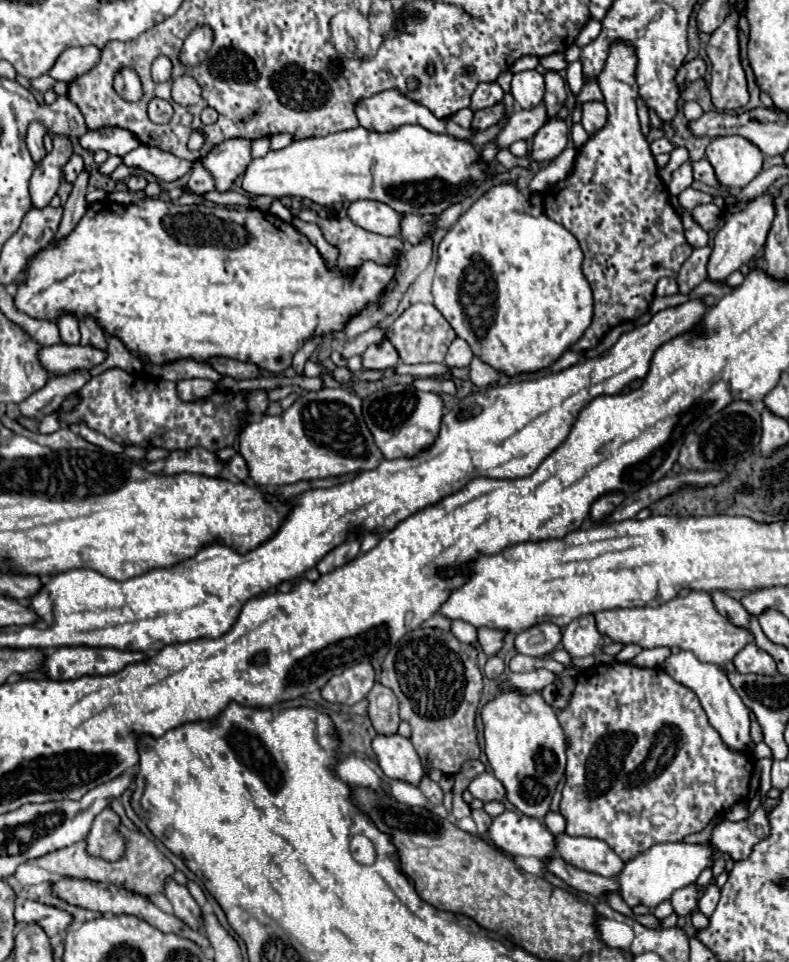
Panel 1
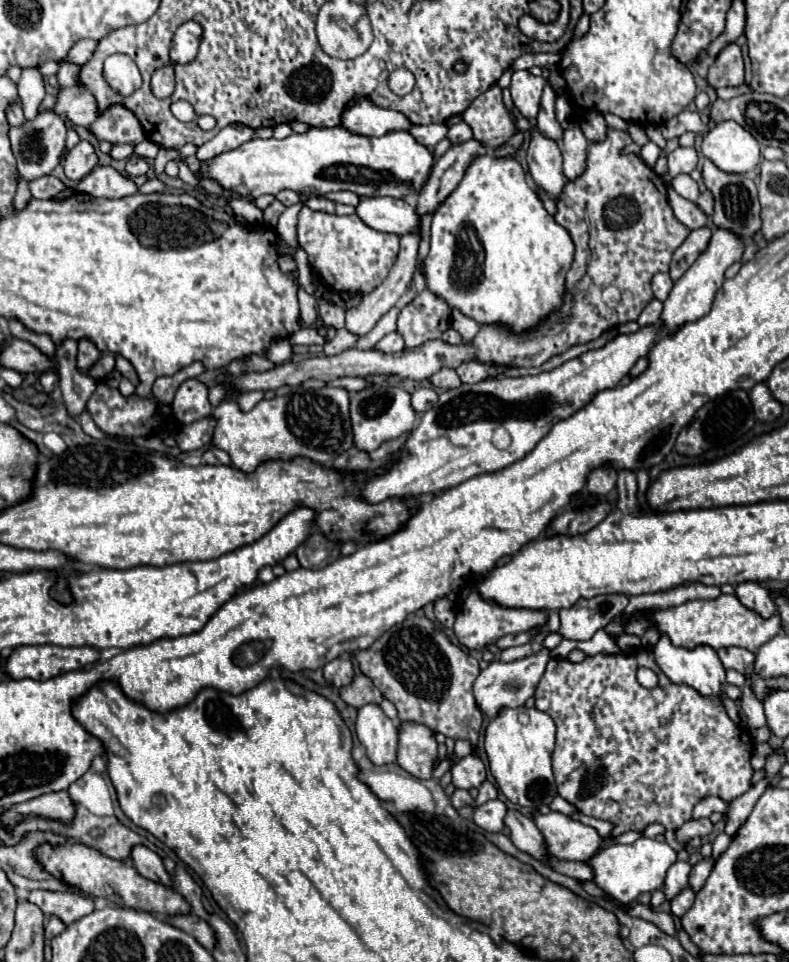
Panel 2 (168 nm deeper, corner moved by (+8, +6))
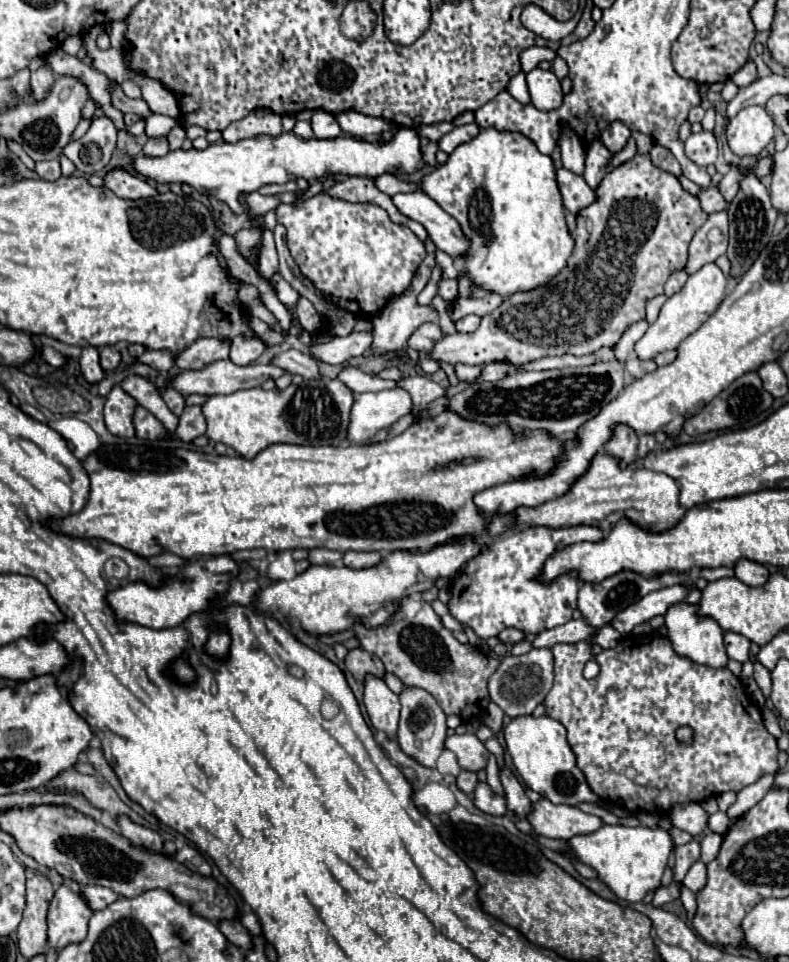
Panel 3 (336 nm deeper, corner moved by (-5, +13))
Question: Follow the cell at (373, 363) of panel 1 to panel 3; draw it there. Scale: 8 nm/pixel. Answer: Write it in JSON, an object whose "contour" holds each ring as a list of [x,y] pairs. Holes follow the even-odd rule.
{"contour":[[[425,322],[409,336],[407,346],[413,348],[413,350],[419,350],[423,354],[423,352],[429,350],[429,346],[433,346],[433,342],[437,342],[441,338],[443,338],[441,328],[437,324],[433,324],[433,322]]]}

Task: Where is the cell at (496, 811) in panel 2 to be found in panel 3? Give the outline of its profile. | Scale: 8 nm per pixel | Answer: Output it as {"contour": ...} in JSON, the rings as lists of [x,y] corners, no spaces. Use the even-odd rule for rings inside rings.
{"contour":[[[479,784],[477,790],[475,790],[475,798],[473,798],[475,806],[485,812],[485,814],[491,814],[491,816],[503,816],[507,812],[505,808],[505,798],[491,792],[491,788],[487,784]]]}

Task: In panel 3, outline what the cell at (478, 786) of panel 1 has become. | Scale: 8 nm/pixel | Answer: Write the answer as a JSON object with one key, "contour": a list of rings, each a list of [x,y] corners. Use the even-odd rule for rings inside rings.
{"contour":[[[471,732],[467,734],[453,734],[445,740],[445,748],[451,750],[457,760],[459,760],[459,766],[463,770],[469,770],[469,772],[479,772],[487,766],[487,758],[489,758],[489,752],[485,748],[485,744]]]}

